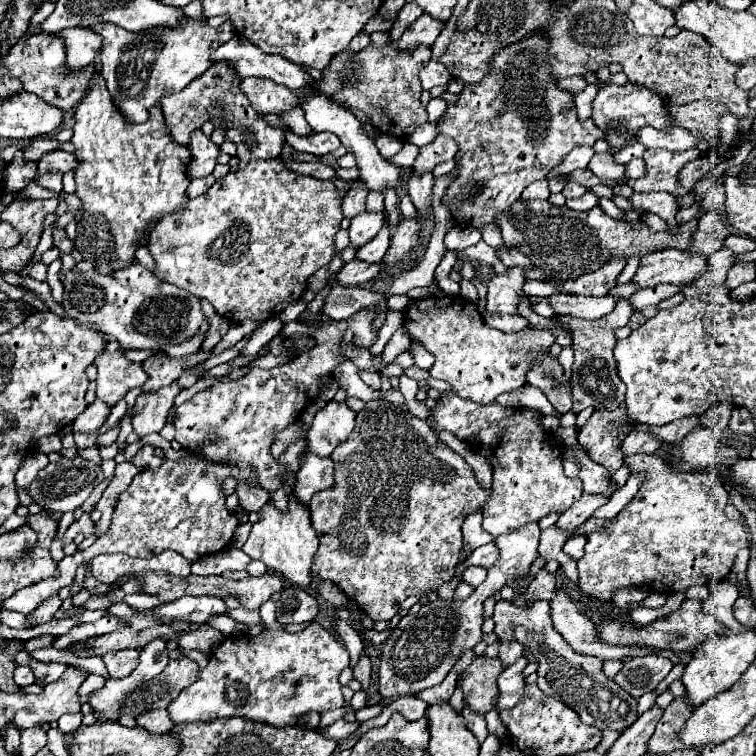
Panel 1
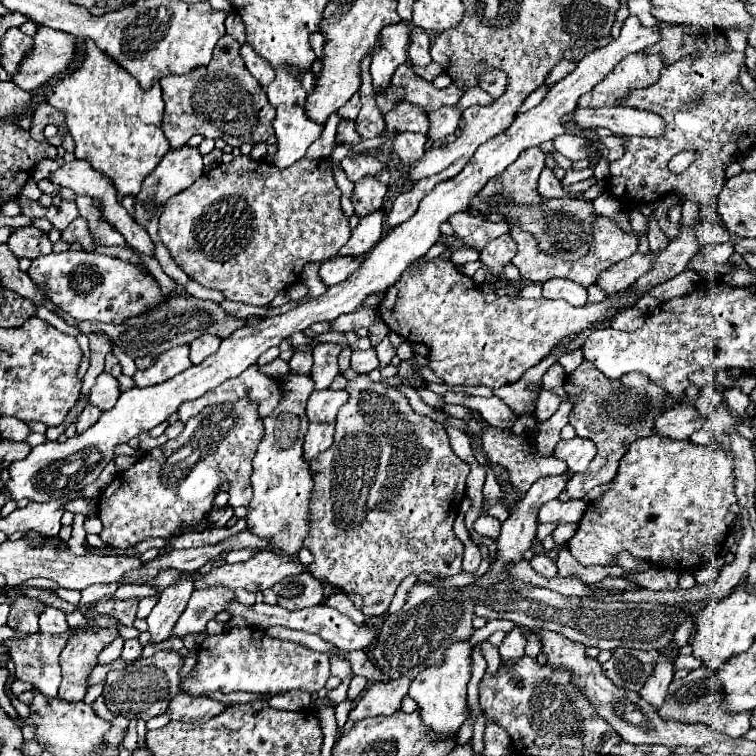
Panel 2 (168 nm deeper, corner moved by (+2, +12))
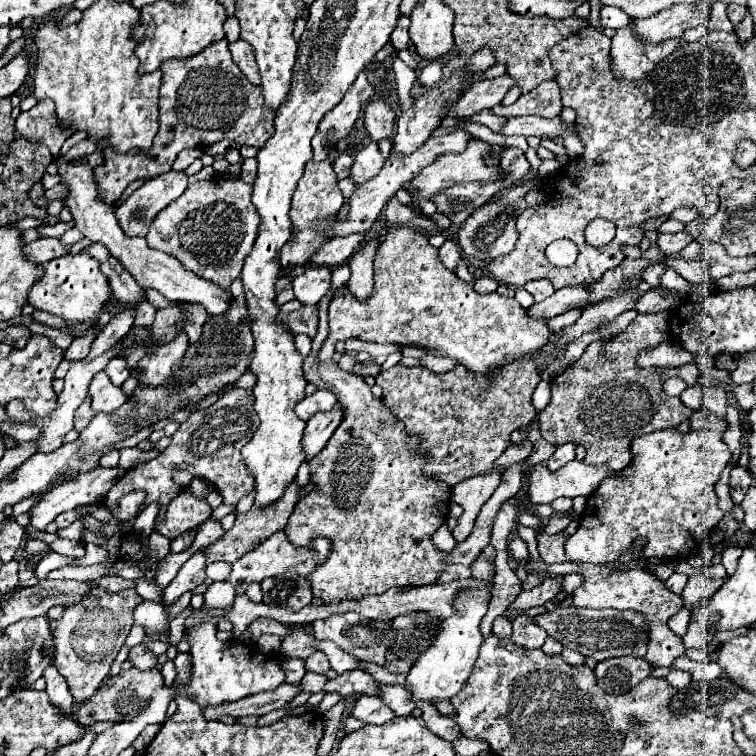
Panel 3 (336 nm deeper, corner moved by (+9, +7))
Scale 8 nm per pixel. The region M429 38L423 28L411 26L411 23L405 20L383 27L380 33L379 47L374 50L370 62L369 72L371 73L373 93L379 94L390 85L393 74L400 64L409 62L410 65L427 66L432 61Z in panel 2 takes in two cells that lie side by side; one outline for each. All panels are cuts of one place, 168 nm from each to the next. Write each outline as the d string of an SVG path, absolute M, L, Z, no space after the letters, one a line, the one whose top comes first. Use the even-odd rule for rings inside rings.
M405 20L382 28L379 47L370 62L373 93L385 90L400 64L408 62L411 23Z
M411 26L409 49L407 50L410 65L427 66L431 61L429 35L423 28Z

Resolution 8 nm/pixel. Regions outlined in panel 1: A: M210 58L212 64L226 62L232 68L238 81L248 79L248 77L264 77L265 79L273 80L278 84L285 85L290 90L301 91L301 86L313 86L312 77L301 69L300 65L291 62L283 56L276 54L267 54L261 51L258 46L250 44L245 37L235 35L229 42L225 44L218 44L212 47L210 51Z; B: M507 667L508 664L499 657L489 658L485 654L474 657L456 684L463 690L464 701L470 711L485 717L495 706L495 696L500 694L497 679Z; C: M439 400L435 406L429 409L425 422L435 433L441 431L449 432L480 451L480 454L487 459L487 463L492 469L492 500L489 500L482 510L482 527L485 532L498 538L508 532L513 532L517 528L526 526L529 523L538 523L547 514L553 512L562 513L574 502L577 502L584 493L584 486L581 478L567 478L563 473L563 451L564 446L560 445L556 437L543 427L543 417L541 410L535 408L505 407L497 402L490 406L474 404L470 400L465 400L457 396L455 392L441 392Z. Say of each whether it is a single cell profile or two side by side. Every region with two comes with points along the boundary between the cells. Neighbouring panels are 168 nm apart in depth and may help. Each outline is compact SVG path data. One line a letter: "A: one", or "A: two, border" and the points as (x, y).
A: one
B: one
C: one

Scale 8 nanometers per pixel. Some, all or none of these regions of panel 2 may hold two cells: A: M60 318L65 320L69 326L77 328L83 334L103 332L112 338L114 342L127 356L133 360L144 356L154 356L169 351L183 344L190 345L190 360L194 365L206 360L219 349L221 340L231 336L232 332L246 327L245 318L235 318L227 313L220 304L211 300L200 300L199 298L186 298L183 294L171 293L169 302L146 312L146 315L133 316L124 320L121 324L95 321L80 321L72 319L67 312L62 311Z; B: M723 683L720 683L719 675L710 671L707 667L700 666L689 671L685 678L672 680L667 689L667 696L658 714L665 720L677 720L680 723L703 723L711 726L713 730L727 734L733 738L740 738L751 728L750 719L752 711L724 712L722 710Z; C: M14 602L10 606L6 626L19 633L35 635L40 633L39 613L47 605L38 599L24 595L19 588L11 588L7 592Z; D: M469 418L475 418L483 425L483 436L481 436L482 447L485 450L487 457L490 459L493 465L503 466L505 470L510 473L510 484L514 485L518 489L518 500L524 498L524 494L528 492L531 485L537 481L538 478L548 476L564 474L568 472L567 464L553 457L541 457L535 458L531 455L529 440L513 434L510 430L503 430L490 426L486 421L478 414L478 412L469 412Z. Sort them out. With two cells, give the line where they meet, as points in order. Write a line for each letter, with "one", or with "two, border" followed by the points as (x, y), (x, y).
A: two, border (221, 339), (214, 334), (203, 334), (196, 337), (189, 344)
B: one
C: one
D: one

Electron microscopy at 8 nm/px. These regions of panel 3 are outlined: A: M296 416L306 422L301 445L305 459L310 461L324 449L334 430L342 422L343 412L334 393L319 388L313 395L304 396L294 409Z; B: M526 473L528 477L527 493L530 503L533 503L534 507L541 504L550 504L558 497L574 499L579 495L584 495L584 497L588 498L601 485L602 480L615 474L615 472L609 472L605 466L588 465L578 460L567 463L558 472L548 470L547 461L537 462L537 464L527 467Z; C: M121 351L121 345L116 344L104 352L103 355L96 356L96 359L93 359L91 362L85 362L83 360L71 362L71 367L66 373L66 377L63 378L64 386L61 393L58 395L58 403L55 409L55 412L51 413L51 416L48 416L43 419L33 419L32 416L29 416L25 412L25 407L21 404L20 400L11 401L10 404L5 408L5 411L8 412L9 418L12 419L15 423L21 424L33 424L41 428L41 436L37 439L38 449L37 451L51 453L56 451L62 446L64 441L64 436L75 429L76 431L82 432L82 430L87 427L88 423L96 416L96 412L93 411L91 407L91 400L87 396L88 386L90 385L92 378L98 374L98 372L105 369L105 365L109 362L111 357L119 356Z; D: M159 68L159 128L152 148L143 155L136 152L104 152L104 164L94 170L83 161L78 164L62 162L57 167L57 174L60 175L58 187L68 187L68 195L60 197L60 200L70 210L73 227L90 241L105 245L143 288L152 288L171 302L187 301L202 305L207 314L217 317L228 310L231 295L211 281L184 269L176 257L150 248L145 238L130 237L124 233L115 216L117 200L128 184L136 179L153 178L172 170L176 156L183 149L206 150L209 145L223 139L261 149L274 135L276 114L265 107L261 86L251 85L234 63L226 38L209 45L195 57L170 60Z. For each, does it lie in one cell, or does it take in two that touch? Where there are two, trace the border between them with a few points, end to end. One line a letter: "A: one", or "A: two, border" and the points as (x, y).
A: two, border (337, 404), (327, 411), (316, 412), (306, 422)
B: one
C: two, border (87, 398), (74, 413), (74, 428)
D: two, border (93, 170), (99, 196), (105, 202), (115, 205)

